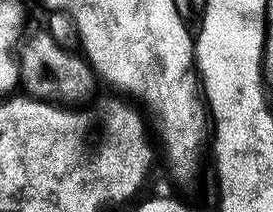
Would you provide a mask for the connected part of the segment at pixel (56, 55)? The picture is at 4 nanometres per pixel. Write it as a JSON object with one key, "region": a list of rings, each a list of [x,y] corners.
{"region":[[[39,30],[36,36],[30,36],[22,41],[17,52],[19,79],[26,95],[36,100],[63,102],[83,100],[94,90],[97,77],[82,55],[76,54],[72,49],[57,46],[57,42],[53,42],[46,30]]]}

